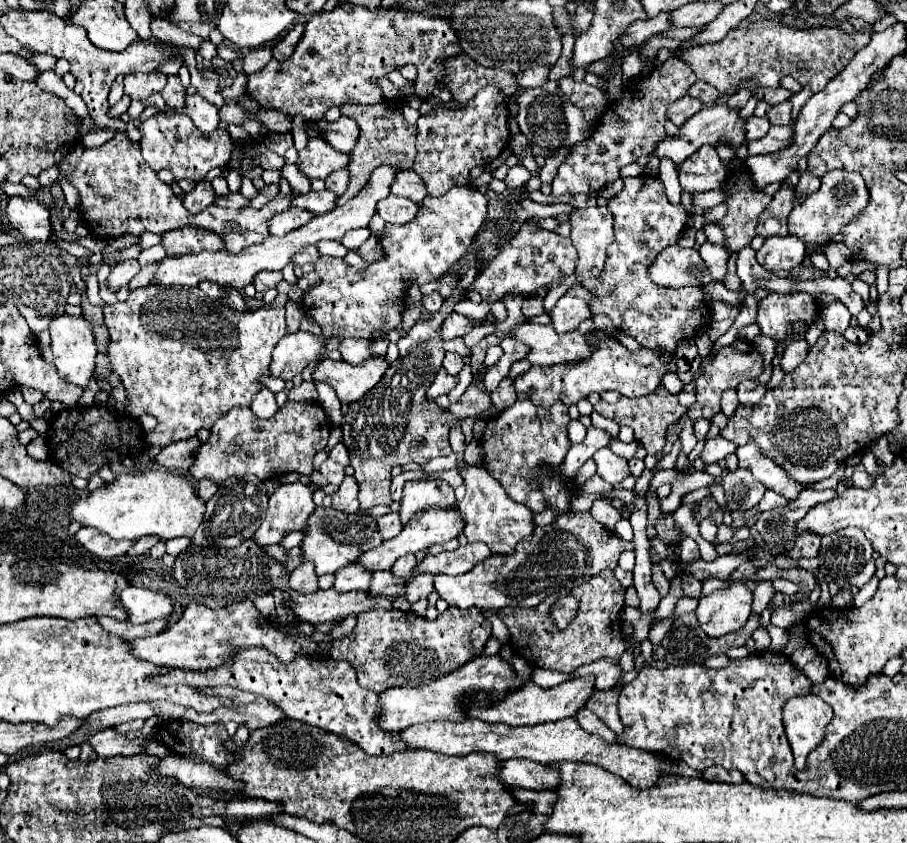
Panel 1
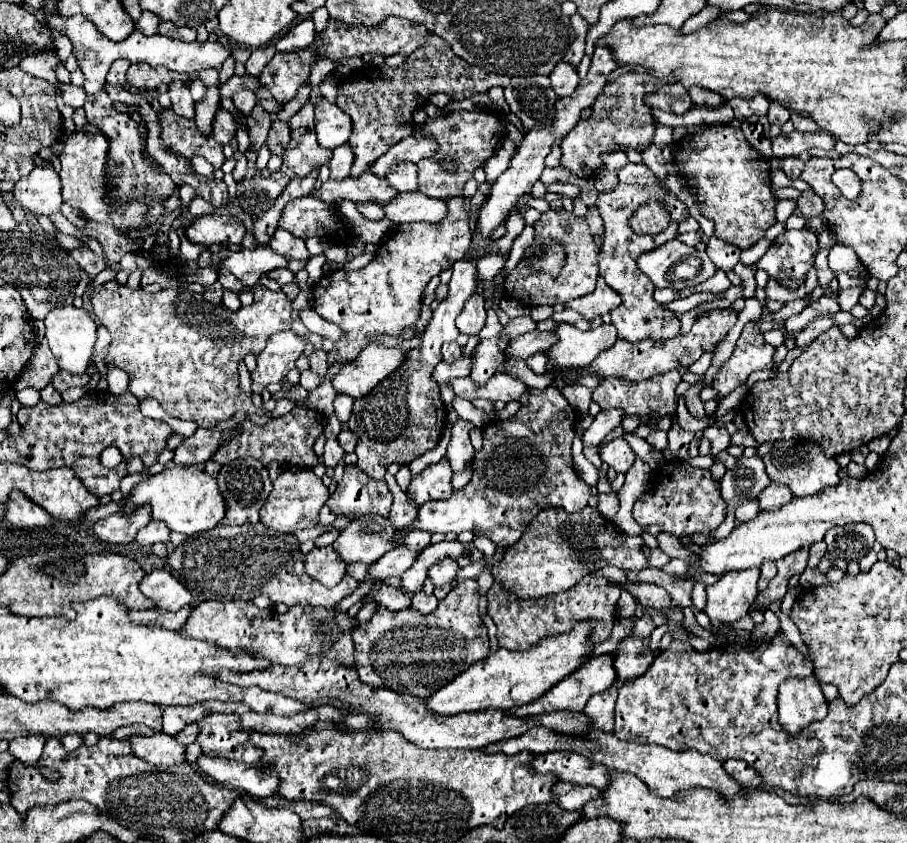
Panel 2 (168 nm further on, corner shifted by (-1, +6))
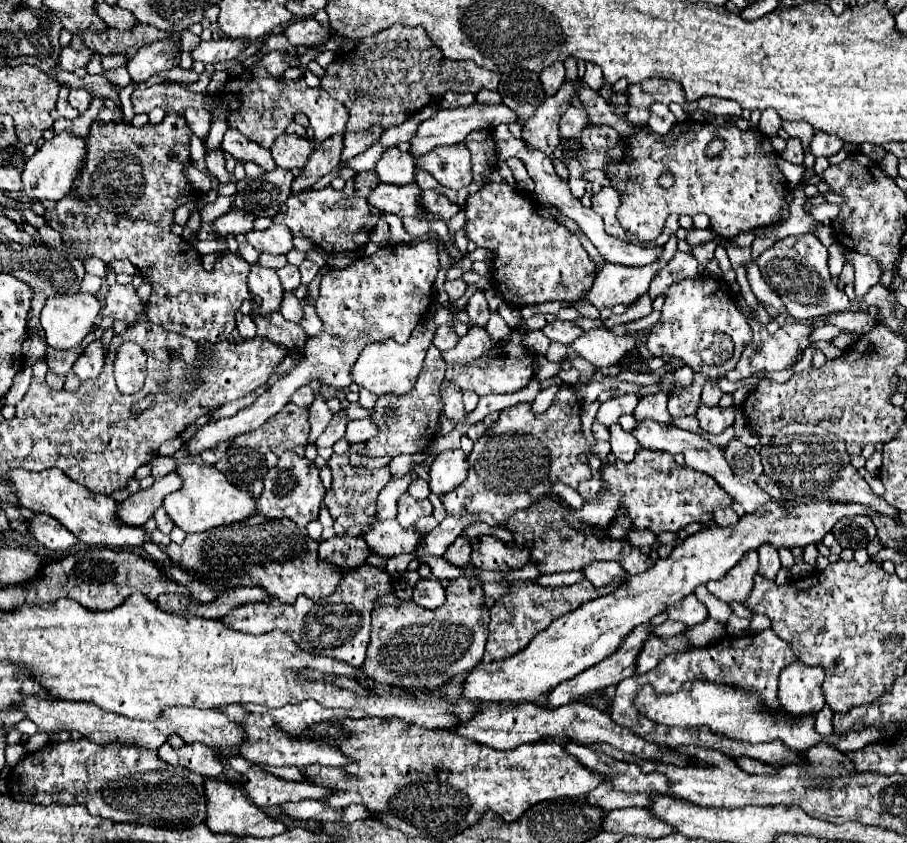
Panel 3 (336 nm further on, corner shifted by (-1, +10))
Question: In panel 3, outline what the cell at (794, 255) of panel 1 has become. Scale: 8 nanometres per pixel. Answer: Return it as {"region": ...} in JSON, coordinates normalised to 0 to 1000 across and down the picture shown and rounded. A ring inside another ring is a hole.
{"region":[[[897,278],[867,280],[856,285],[851,294],[840,299],[834,308],[840,330],[862,353],[869,372],[878,380],[893,380],[935,368],[935,351],[917,337],[913,323],[913,294]]]}

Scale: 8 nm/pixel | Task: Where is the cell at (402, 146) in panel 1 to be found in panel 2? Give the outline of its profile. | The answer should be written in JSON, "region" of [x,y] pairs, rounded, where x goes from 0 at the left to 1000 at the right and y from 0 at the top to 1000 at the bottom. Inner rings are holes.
{"region":[[[472,40],[470,52],[448,66],[448,74],[430,81],[421,78],[401,78],[384,88],[373,97],[373,116],[370,123],[388,140],[388,159],[386,173],[393,183],[388,197],[388,211],[395,211],[399,204],[406,202],[410,192],[415,192],[421,183],[430,178],[437,168],[452,161],[456,154],[454,133],[472,121],[476,112],[490,109],[503,119],[512,119],[525,109],[538,109],[545,102],[558,104],[562,97],[560,90],[540,88],[527,78],[518,78],[509,74],[496,55],[492,55],[490,45]]]}

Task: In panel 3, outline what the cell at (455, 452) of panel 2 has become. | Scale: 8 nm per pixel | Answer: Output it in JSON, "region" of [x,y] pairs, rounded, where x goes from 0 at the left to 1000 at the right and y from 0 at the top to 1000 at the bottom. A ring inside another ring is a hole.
{"region":[[[496,453],[496,456],[490,456],[485,460],[485,465],[487,465],[487,474],[490,474],[490,491],[496,498],[501,498],[501,505],[505,505],[512,498],[512,493],[514,493],[507,463]]]}

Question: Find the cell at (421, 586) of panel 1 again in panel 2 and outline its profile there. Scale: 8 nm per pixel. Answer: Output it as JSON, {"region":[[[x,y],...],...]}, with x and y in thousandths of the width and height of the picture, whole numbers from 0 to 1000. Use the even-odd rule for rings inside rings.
{"region":[[[487,662],[487,664],[483,664],[483,667],[474,674],[472,683],[474,683],[474,688],[479,690],[479,695],[490,695],[490,693],[494,693],[496,688],[501,688],[505,679],[507,679],[507,671],[505,671],[503,664],[498,664],[498,662]]]}

